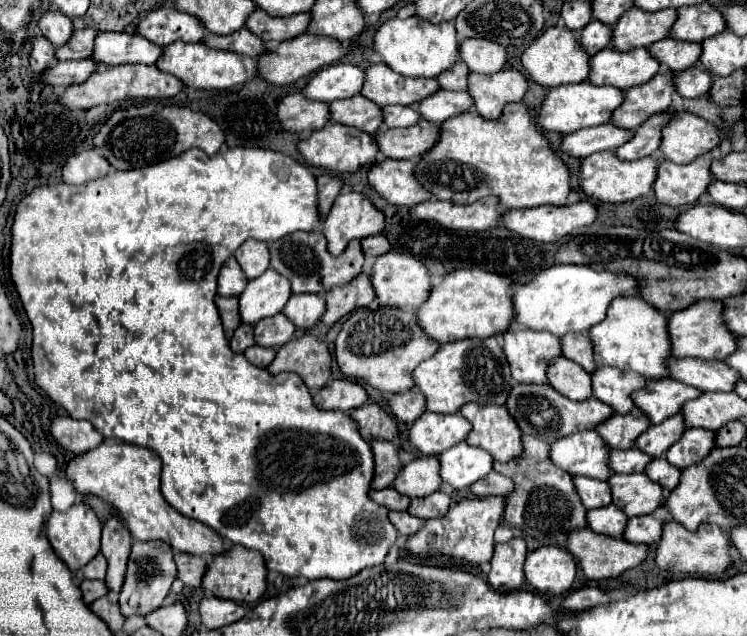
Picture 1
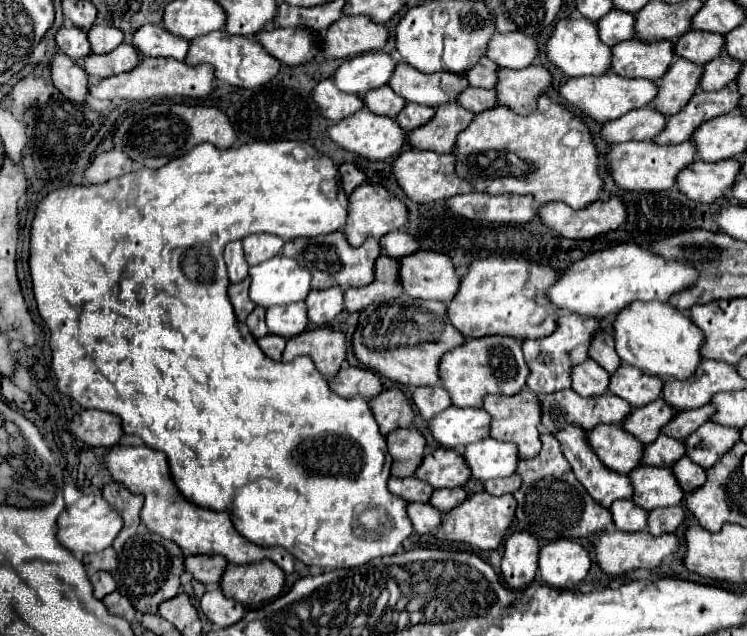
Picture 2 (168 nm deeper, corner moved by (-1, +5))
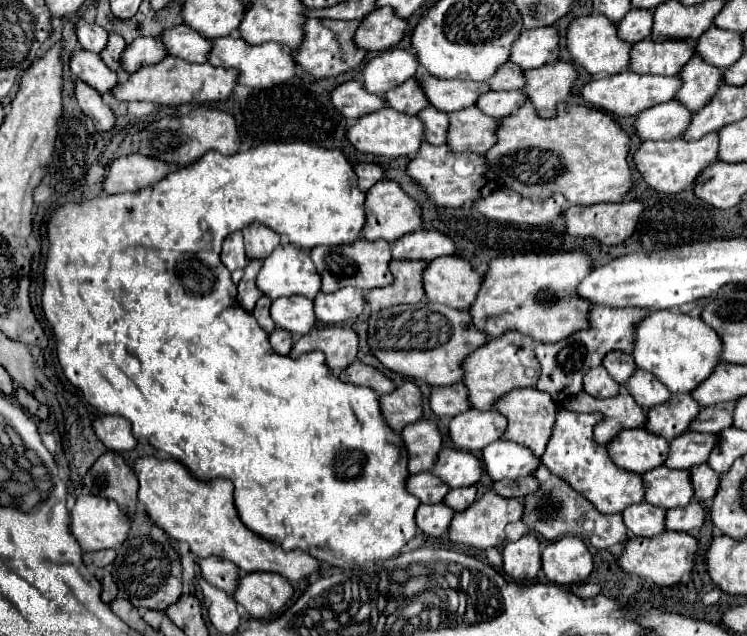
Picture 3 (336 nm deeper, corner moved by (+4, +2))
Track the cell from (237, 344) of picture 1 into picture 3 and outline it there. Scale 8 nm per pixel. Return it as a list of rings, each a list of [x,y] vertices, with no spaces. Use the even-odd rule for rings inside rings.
[[[263,295],[263,297],[257,301],[255,309],[253,309],[253,317],[257,319],[257,323],[261,325],[261,329],[263,329],[267,335],[271,335],[271,333],[275,331],[273,319],[269,317],[269,305],[271,305],[269,297],[265,297],[265,295]]]

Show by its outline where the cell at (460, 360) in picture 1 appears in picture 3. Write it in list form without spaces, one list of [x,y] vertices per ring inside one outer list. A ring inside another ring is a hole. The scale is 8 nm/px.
[[[507,331],[495,339],[489,339],[481,349],[475,349],[469,353],[469,357],[463,359],[463,385],[467,387],[469,403],[473,409],[489,411],[493,407],[493,401],[501,397],[503,393],[511,389],[523,389],[523,387],[535,387],[537,383],[537,359],[533,357],[533,339],[525,337],[517,331]]]

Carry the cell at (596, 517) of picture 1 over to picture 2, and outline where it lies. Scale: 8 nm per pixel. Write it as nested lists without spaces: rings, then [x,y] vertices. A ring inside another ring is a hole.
[[[616,500],[610,508],[614,526],[624,532],[636,532],[646,530],[646,510],[636,506],[632,500]]]

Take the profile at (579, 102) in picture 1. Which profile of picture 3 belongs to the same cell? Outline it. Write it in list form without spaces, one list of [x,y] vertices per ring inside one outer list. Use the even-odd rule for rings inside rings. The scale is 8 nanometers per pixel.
[[[631,71],[615,73],[615,75],[605,75],[599,79],[591,79],[581,87],[581,97],[591,103],[593,107],[613,113],[617,117],[633,117],[643,109],[649,109],[653,105],[665,103],[675,97],[677,89],[681,87],[679,77],[661,77],[661,75],[635,75]]]

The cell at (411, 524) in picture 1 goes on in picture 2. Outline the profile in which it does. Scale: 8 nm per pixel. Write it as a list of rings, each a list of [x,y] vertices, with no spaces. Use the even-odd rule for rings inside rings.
[[[420,502],[410,504],[408,506],[408,516],[410,516],[410,520],[414,524],[414,530],[418,534],[434,532],[442,524],[442,514],[430,504],[420,504]]]

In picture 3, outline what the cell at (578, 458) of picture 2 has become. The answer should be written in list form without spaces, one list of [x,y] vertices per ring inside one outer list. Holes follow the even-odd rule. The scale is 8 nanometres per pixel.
[[[559,407],[553,433],[541,461],[547,465],[551,473],[569,481],[569,485],[573,485],[573,489],[585,495],[601,513],[621,513],[627,505],[643,501],[643,483],[641,475],[621,471],[619,467],[615,467],[605,451],[605,445],[593,441],[593,425],[599,419],[601,415],[597,413],[587,415]]]

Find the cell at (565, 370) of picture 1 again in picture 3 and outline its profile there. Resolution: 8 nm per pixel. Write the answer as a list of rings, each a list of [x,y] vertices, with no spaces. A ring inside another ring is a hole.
[[[603,367],[589,369],[583,377],[583,391],[597,399],[607,399],[617,395],[621,385],[609,377],[609,373]]]

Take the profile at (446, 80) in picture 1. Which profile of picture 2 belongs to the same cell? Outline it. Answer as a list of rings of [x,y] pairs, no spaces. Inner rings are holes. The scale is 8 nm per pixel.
[[[482,58],[470,72],[466,72],[470,86],[480,86],[480,88],[494,88],[498,82],[498,64],[490,58]]]

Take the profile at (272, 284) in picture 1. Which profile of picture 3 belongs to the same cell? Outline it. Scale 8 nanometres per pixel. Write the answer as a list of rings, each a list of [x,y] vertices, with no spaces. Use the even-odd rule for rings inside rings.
[[[291,245],[277,247],[273,255],[263,261],[257,275],[257,289],[269,299],[303,295],[313,299],[321,289],[321,277],[313,269],[313,261],[305,251]]]

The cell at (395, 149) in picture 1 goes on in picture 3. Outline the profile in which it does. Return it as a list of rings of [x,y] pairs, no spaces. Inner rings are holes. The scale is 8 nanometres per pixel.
[[[477,107],[451,111],[447,147],[453,153],[485,153],[495,141],[497,119],[483,115]]]

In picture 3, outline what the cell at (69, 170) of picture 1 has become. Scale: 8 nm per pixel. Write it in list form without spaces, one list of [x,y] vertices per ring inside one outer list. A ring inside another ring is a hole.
[[[137,153],[127,155],[127,157],[117,157],[107,169],[103,191],[105,193],[137,191],[165,177],[167,169],[169,169],[167,163],[153,161],[151,157],[143,157]]]

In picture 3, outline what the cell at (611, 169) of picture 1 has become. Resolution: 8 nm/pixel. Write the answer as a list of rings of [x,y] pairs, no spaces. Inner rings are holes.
[[[707,133],[697,141],[645,141],[633,155],[635,169],[645,179],[645,183],[659,193],[679,193],[691,187],[695,177],[717,159],[717,133]]]

